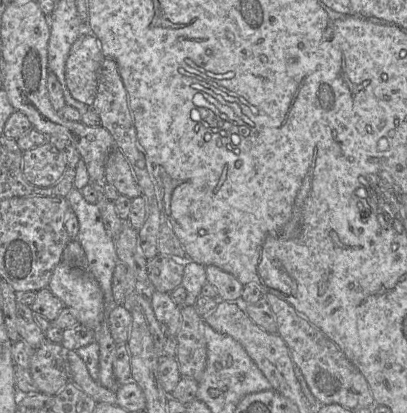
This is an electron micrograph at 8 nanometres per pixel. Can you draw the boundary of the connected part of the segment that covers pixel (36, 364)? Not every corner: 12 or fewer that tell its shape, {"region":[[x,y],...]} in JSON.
{"region":[[47,339],[28,369],[38,391],[55,396],[71,382],[67,351]]}

